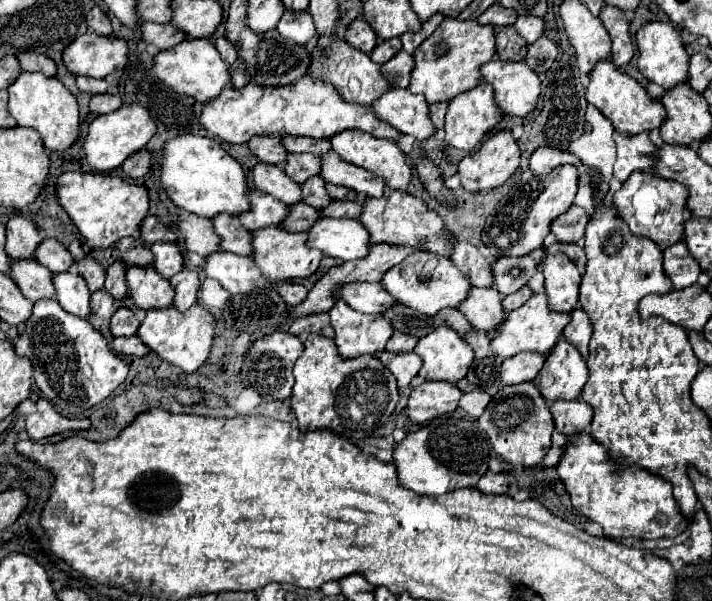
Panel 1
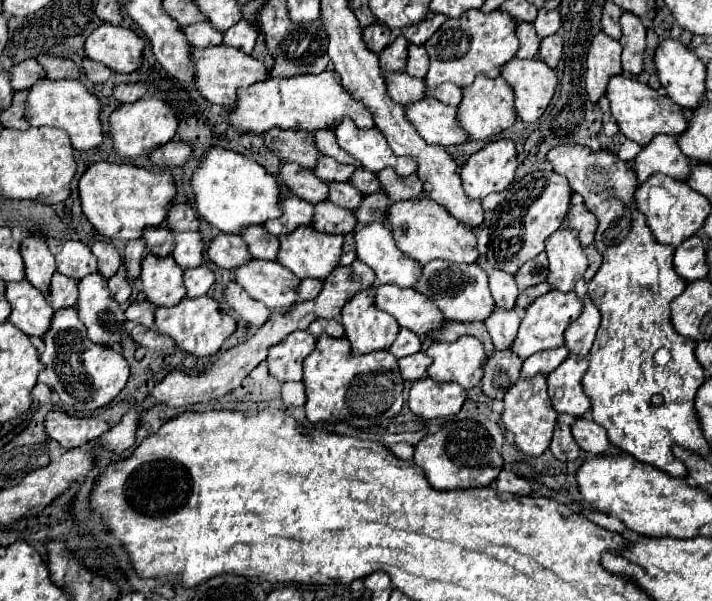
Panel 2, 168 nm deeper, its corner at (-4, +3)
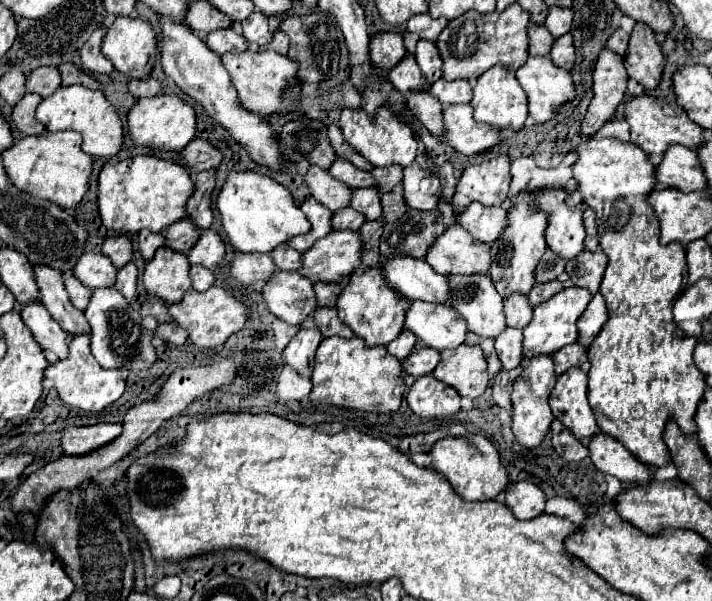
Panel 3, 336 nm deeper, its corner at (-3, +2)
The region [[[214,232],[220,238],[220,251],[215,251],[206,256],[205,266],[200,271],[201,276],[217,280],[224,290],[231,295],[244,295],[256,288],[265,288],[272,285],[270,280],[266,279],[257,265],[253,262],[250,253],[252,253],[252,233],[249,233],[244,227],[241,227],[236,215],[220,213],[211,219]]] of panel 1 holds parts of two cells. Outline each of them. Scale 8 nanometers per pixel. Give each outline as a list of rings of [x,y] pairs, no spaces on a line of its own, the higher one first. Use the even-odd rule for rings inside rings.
[[[220,213],[211,219],[214,232],[220,238],[220,251],[233,252],[240,256],[252,253],[252,233],[241,227],[236,215]]]
[[[215,251],[204,259],[201,276],[217,280],[231,295],[244,295],[256,288],[272,285],[250,256]]]

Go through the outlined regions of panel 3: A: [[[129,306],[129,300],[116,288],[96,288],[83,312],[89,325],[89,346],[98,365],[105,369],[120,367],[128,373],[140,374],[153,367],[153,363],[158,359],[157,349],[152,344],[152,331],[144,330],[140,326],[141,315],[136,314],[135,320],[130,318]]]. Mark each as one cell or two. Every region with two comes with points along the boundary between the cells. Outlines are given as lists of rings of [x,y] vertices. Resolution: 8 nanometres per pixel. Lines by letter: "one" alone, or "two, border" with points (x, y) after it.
A: one

